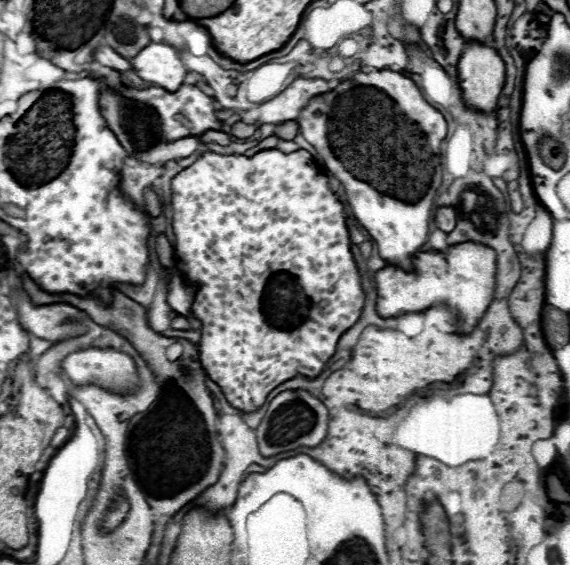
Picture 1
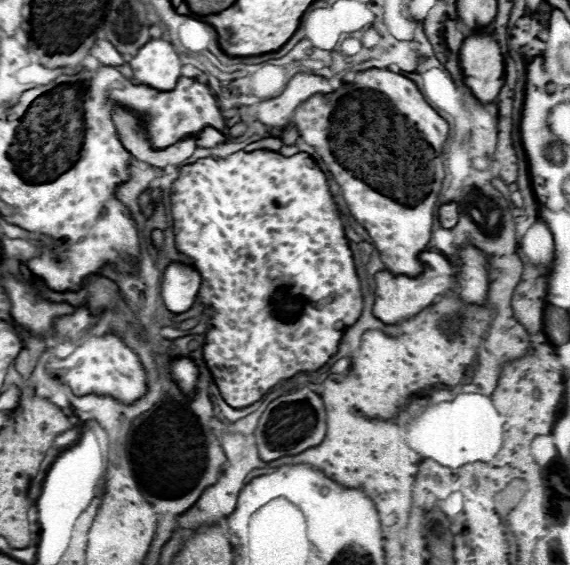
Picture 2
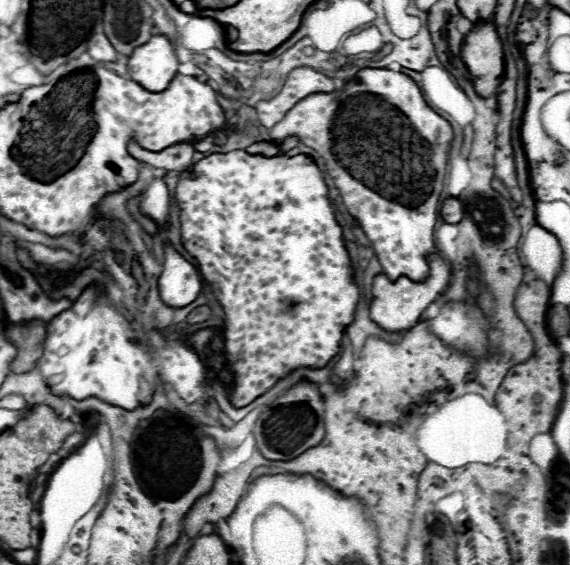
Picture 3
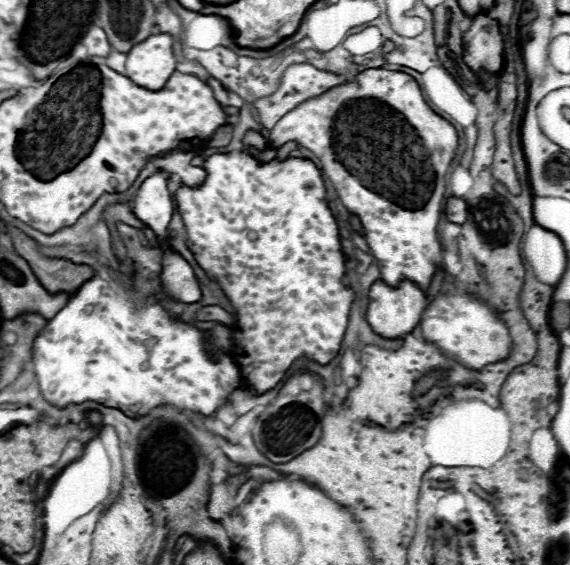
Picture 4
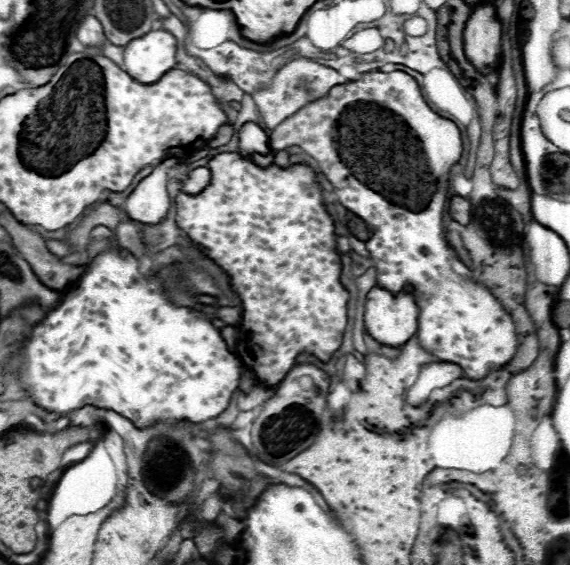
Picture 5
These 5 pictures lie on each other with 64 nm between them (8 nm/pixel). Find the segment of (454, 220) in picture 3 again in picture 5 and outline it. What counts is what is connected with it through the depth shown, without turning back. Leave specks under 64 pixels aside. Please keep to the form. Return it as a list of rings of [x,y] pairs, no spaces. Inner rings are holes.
[[[454,196],[450,200],[450,216],[460,224],[468,224],[470,222],[470,202],[466,198]]]

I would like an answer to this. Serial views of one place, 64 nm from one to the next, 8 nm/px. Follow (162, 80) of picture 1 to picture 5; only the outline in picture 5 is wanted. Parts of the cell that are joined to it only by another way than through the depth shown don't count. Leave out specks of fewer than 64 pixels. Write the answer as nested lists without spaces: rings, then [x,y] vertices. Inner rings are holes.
[[[154,30],[124,48],[124,70],[142,84],[156,84],[176,66],[176,38]]]

